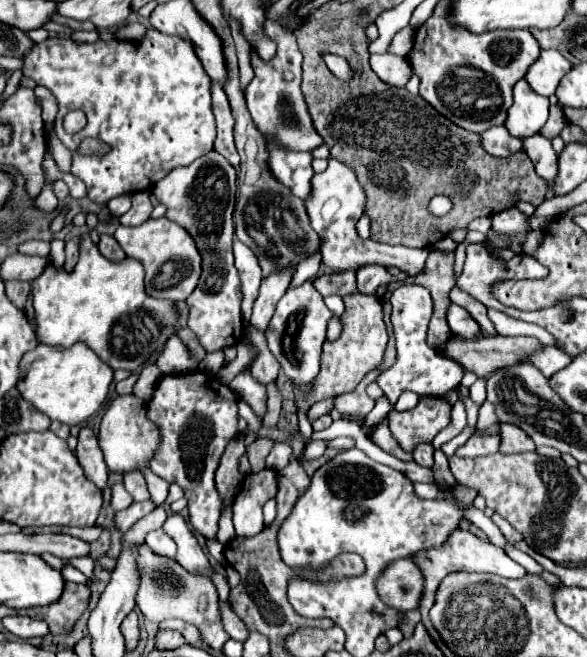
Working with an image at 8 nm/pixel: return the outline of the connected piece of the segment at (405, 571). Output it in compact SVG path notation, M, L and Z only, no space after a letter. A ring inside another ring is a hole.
M394 560L376 578L376 592L386 606L406 612L418 608L422 582L424 578L412 560Z

